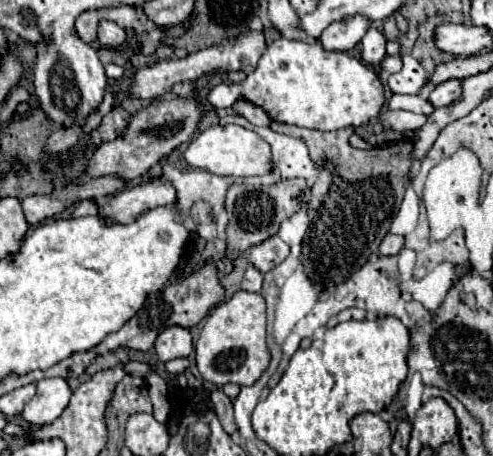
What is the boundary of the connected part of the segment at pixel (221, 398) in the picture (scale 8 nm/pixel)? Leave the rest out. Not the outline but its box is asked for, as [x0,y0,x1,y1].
[210,389,236,435]

